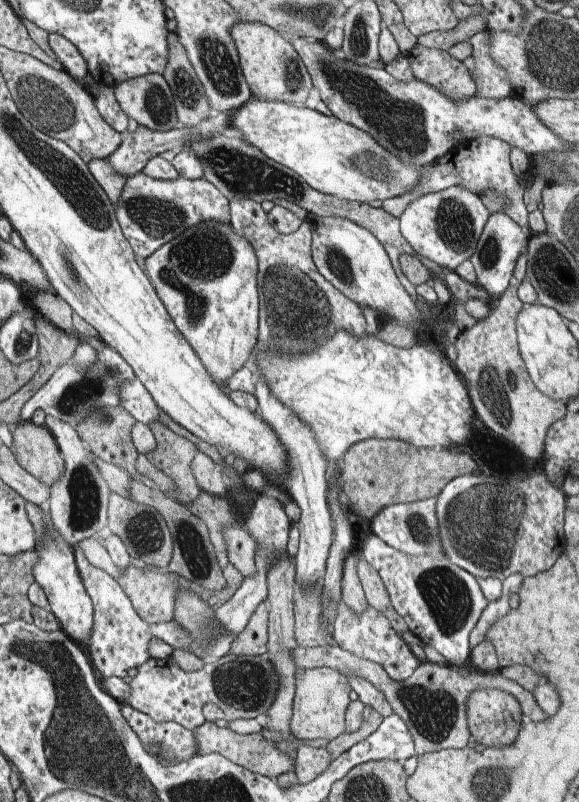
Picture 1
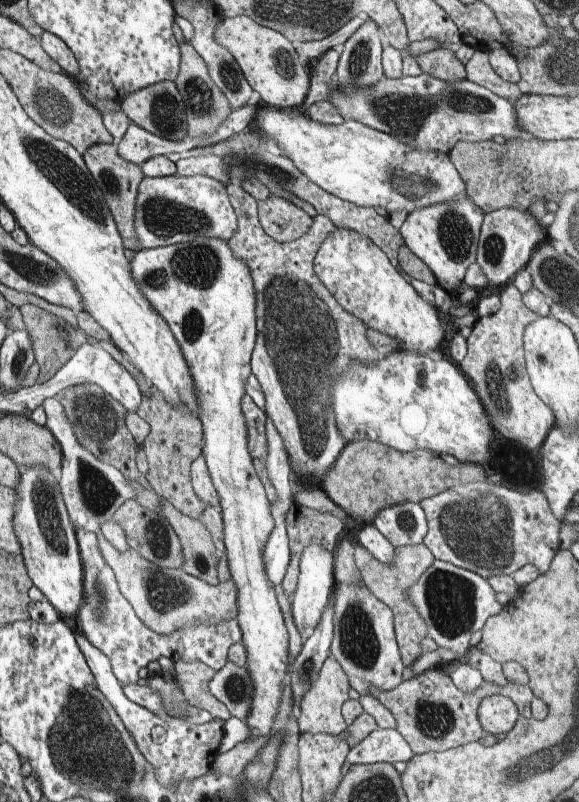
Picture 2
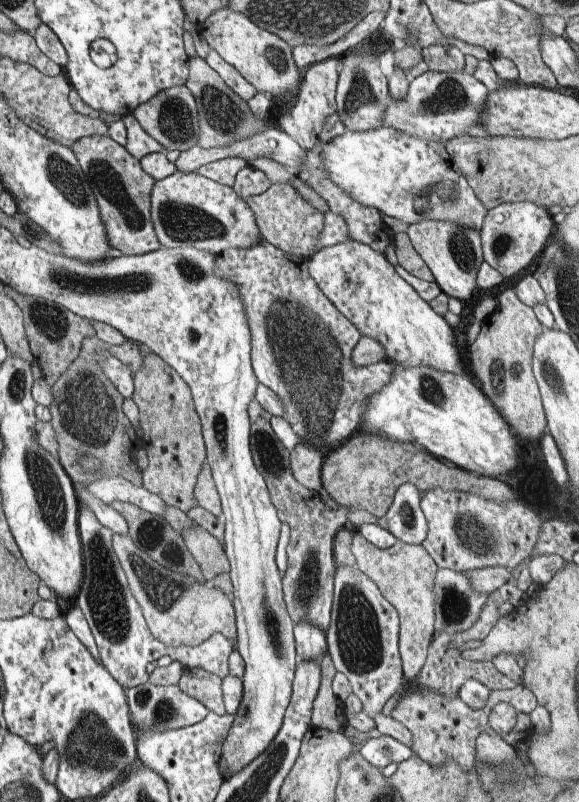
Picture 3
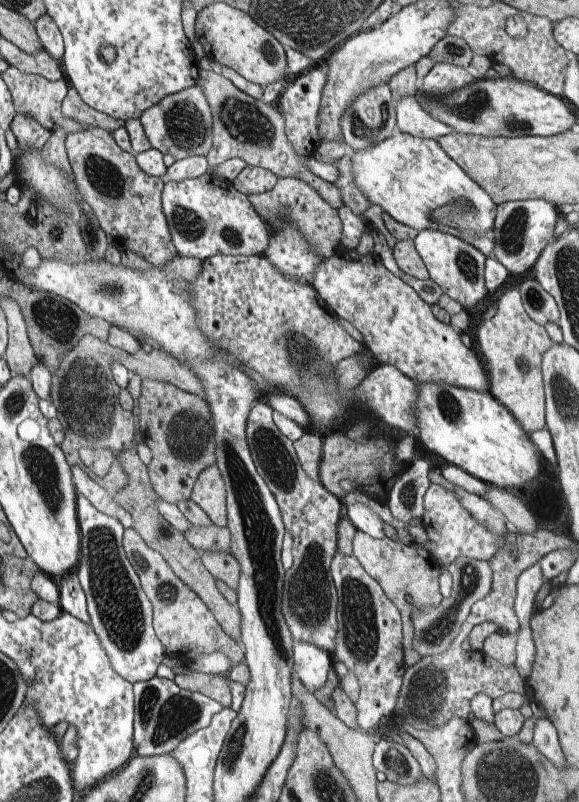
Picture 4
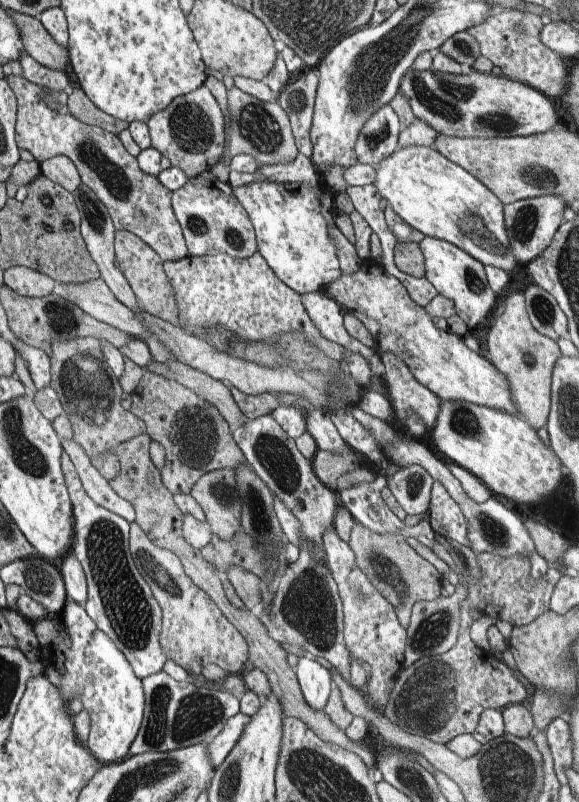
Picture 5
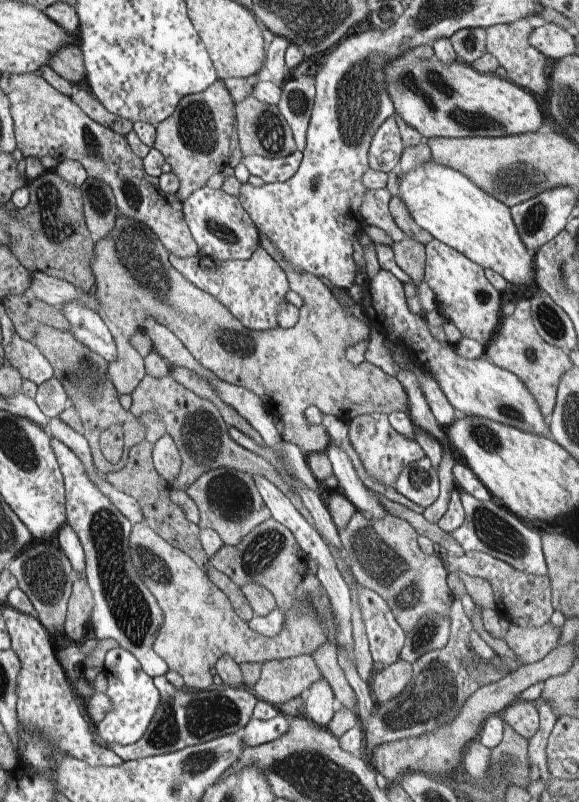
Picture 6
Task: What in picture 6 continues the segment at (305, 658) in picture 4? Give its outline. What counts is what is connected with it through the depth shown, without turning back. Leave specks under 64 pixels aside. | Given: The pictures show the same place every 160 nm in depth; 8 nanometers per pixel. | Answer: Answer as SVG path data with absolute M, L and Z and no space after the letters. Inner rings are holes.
M322 678L306 691L304 716L319 727L327 727L337 705L331 686Z

